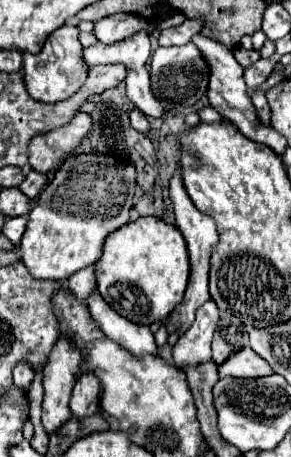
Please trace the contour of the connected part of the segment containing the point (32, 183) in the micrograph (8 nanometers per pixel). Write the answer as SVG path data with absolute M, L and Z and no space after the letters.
M32 170L32 172L26 176L26 180L20 184L20 192L22 192L24 196L28 196L30 200L36 200L44 184L46 184L46 176Z

